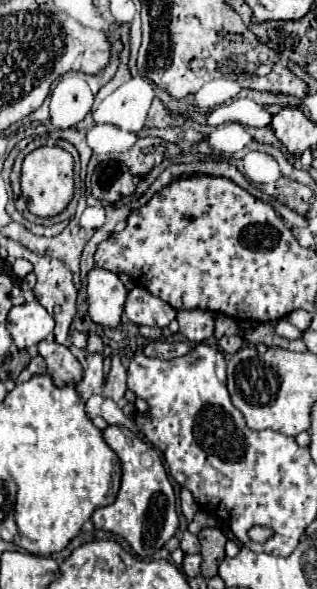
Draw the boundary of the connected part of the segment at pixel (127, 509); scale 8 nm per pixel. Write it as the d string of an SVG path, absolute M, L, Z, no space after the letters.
M108 425L104 431L104 441L118 455L122 469L122 485L114 503L106 507L98 507L92 513L92 523L96 529L114 533L130 543L132 551L148 559L152 557L170 537L178 531L178 515L176 515L176 497L174 489L168 481L166 469L162 465L160 453L146 441L138 439L132 431L122 425Z

